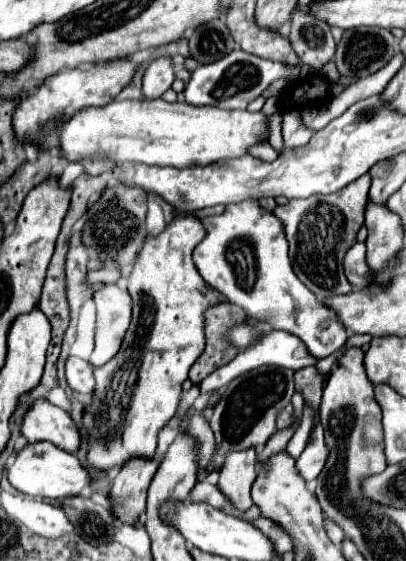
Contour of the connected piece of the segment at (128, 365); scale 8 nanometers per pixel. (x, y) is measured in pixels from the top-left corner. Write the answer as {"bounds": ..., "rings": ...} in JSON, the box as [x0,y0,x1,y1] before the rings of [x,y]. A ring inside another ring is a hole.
{"bounds":[83,216,227,470],"rings":[[[195,216],[177,218],[177,222],[167,224],[167,228],[155,236],[149,238],[139,252],[133,272],[129,274],[129,294],[133,298],[133,320],[125,334],[125,342],[117,356],[101,366],[95,368],[95,380],[97,388],[91,398],[91,410],[85,412],[83,424],[89,432],[89,454],[87,460],[101,470],[109,470],[111,466],[119,462],[127,462],[133,456],[153,458],[157,448],[157,434],[159,430],[173,418],[179,396],[181,396],[181,384],[187,378],[189,368],[193,362],[203,354],[205,350],[205,310],[209,306],[215,306],[219,302],[225,302],[227,298],[213,290],[197,272],[197,266],[191,258],[191,252],[195,244],[205,236],[205,230]]]}

